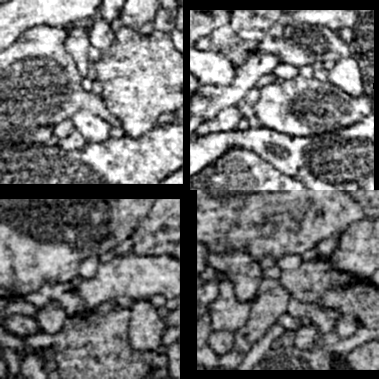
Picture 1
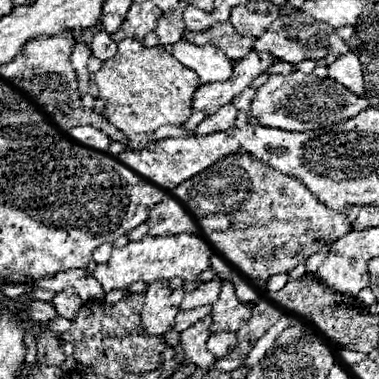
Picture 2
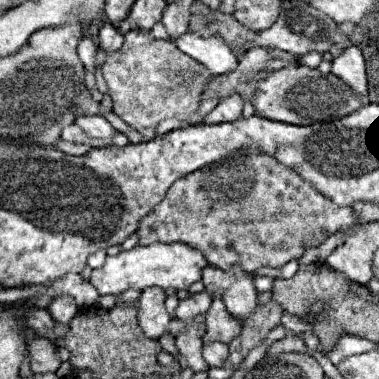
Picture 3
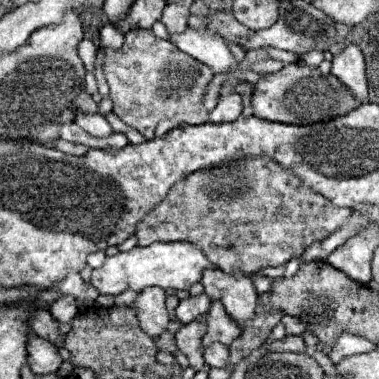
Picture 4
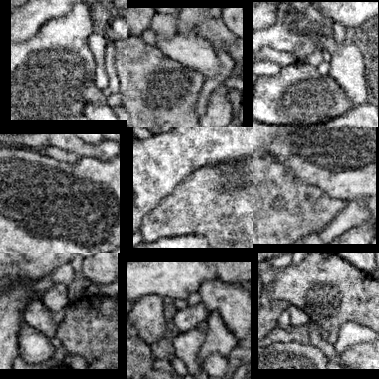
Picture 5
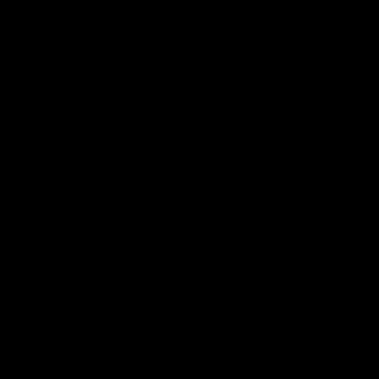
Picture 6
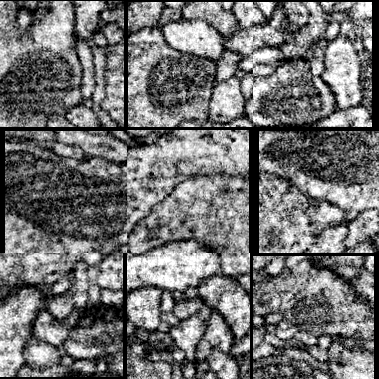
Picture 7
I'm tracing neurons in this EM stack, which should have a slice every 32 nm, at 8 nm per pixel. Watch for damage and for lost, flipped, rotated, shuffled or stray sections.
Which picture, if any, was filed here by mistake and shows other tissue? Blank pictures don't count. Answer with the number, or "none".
none

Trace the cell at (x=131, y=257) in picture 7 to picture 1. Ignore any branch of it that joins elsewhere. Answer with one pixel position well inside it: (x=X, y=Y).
(x=134, y=276)

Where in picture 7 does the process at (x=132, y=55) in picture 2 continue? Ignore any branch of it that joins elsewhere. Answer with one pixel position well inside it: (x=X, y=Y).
(x=153, y=88)

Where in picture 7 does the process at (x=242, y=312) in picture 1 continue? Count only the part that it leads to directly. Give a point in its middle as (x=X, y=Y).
(x=218, y=336)

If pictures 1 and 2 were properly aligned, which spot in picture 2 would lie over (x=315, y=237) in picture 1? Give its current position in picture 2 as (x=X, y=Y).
(x=300, y=256)

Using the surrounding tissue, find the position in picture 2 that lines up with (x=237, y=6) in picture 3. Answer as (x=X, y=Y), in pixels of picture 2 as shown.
(x=232, y=12)

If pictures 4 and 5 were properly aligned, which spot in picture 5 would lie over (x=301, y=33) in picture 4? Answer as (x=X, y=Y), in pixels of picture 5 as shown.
(x=300, y=34)

